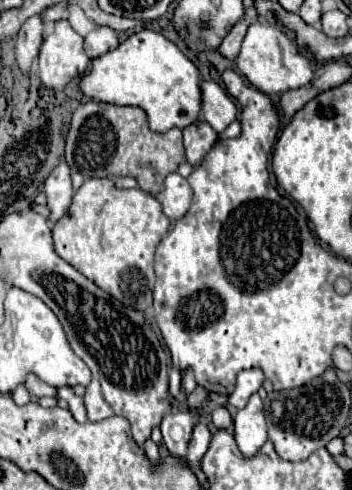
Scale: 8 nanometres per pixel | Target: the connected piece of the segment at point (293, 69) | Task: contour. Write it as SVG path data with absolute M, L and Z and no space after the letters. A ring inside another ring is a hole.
M253 23L243 39L243 45L241 45L241 51L235 59L235 63L237 63L239 71L249 79L249 83L253 87L257 87L259 91L263 91L265 95L299 89L313 79L311 63L299 55L293 41L275 25Z

